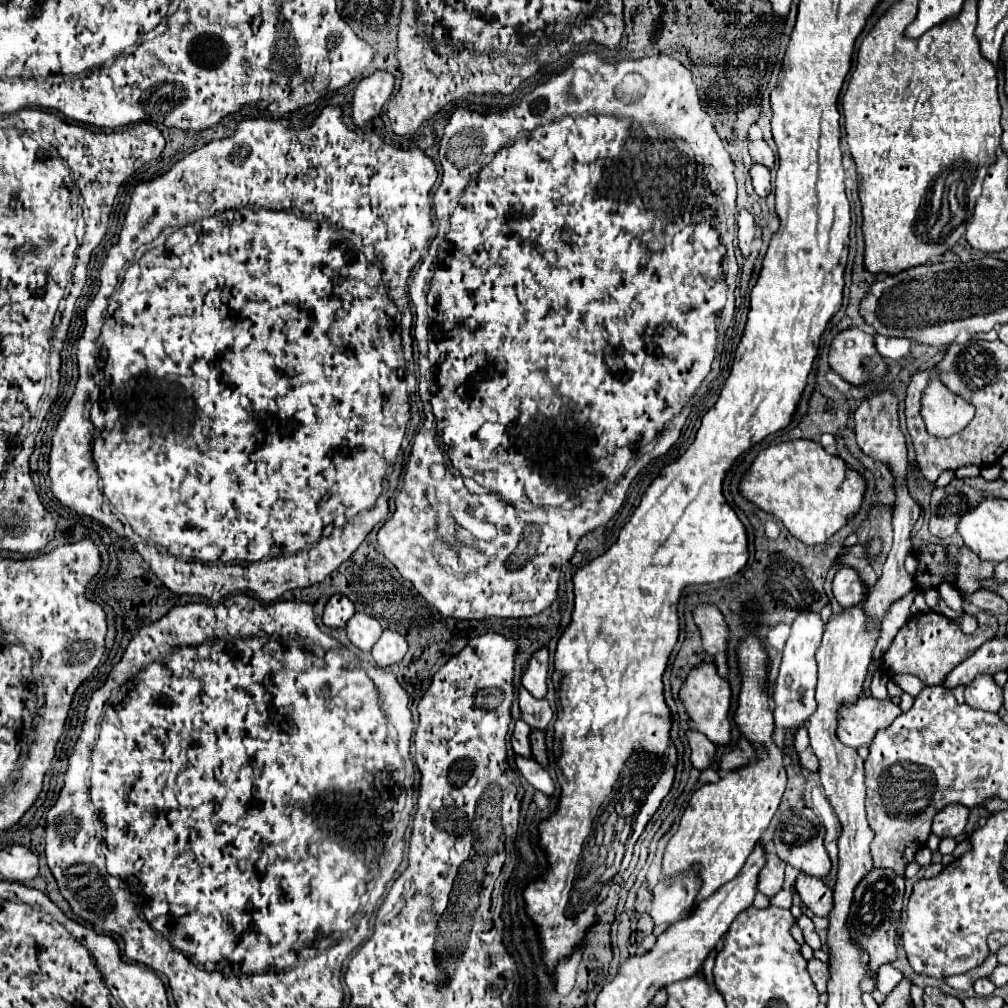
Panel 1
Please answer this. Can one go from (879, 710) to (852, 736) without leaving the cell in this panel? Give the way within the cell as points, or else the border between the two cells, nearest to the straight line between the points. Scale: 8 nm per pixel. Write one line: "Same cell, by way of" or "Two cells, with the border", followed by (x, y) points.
Same cell, by way of (863, 721)

